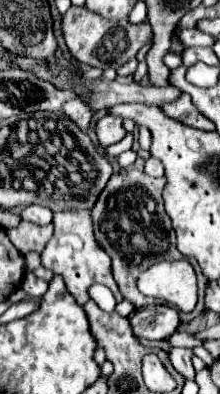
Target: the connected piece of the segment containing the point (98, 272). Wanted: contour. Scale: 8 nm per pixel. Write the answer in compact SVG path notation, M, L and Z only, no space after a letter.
M58 211L54 213L52 219L56 231L52 235L52 239L48 241L46 249L42 251L42 265L58 275L64 277L68 291L76 297L78 305L84 305L88 301L88 287L94 283L102 283L106 285L116 301L122 301L120 289L112 277L112 269L110 269L110 257L106 255L106 251L98 245L98 241L94 239L92 233L92 219L90 219L90 211Z

